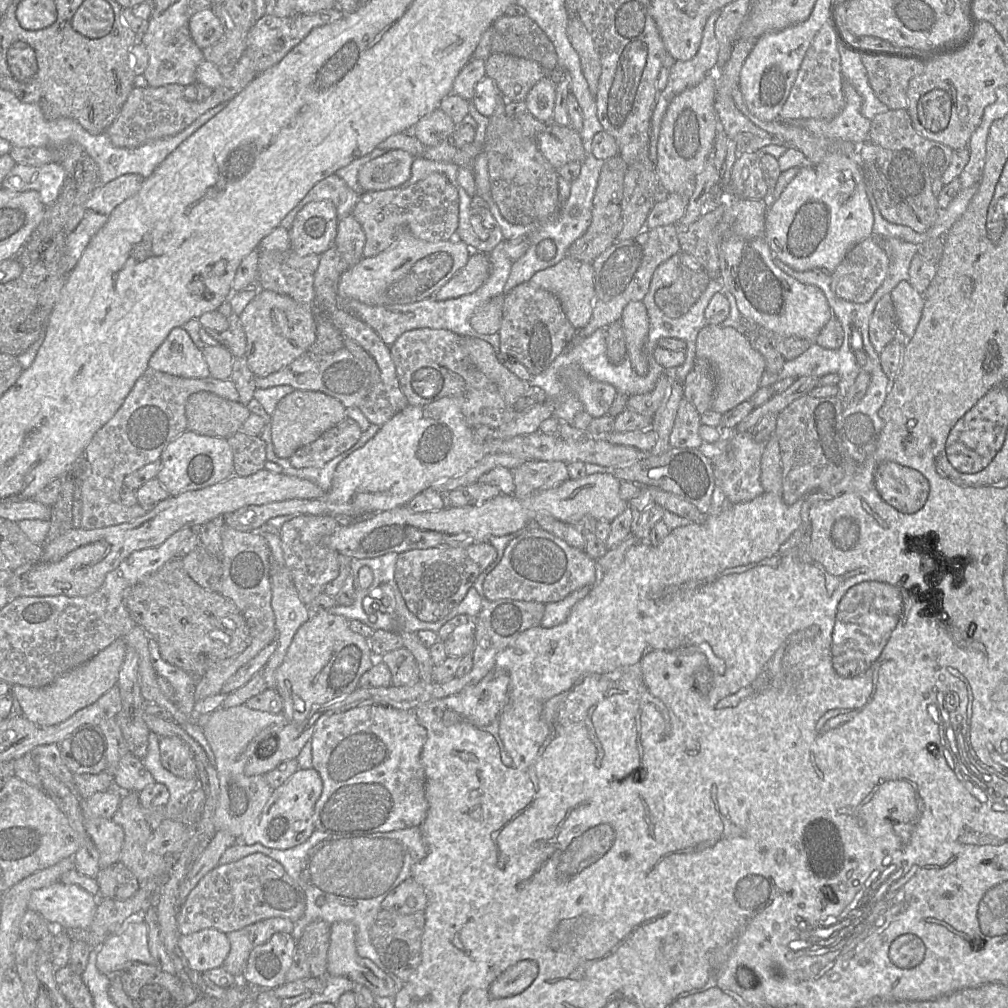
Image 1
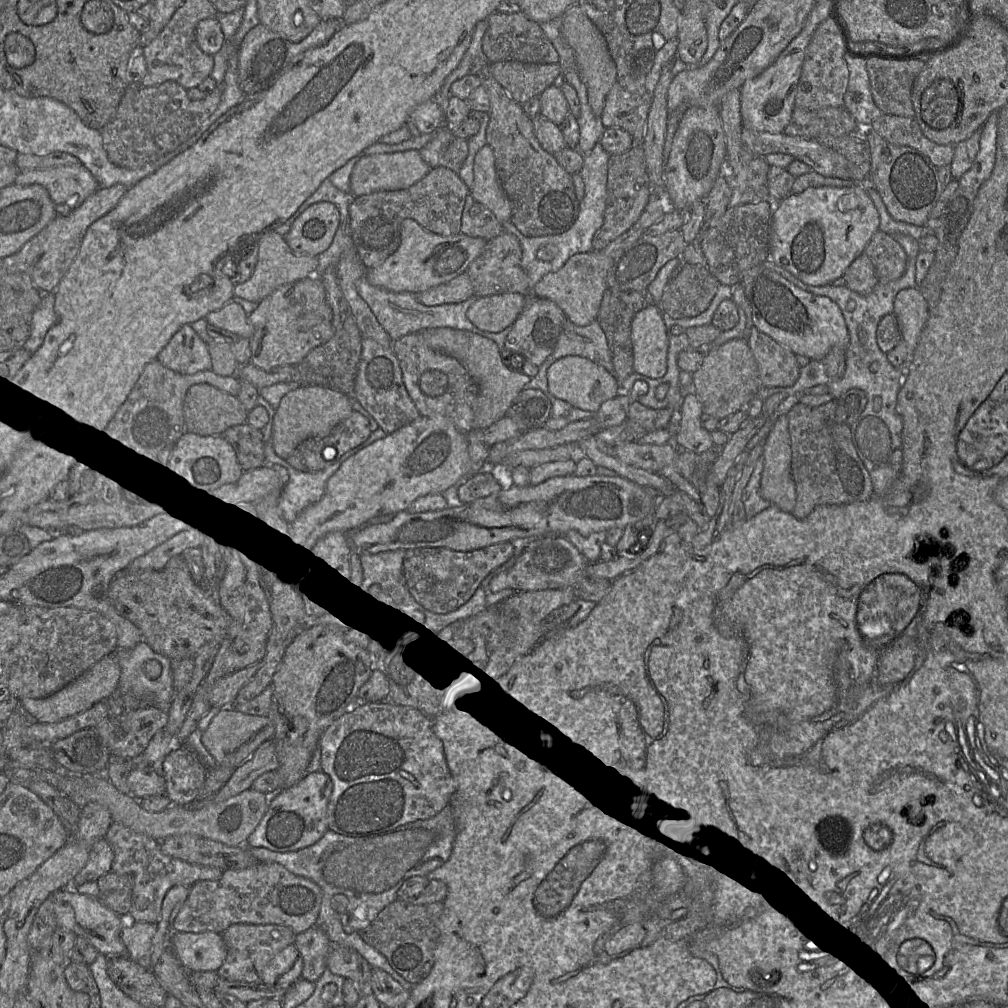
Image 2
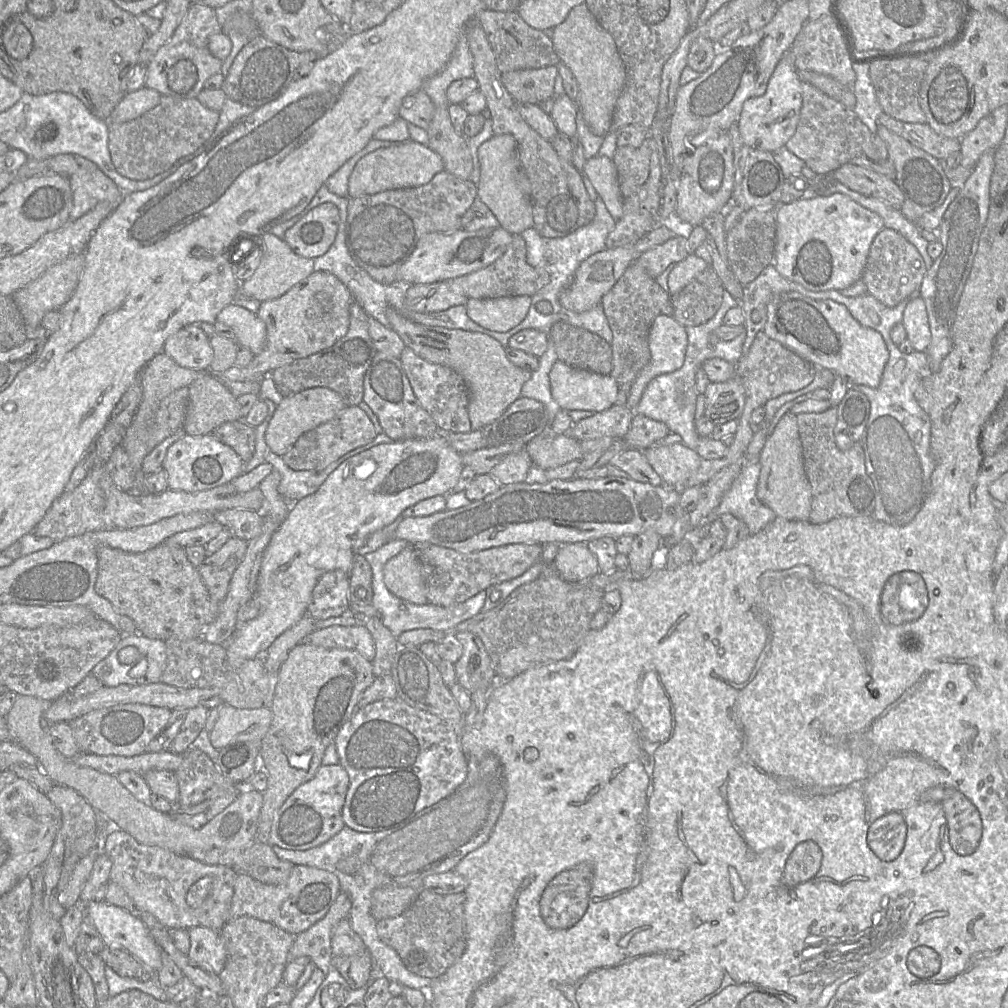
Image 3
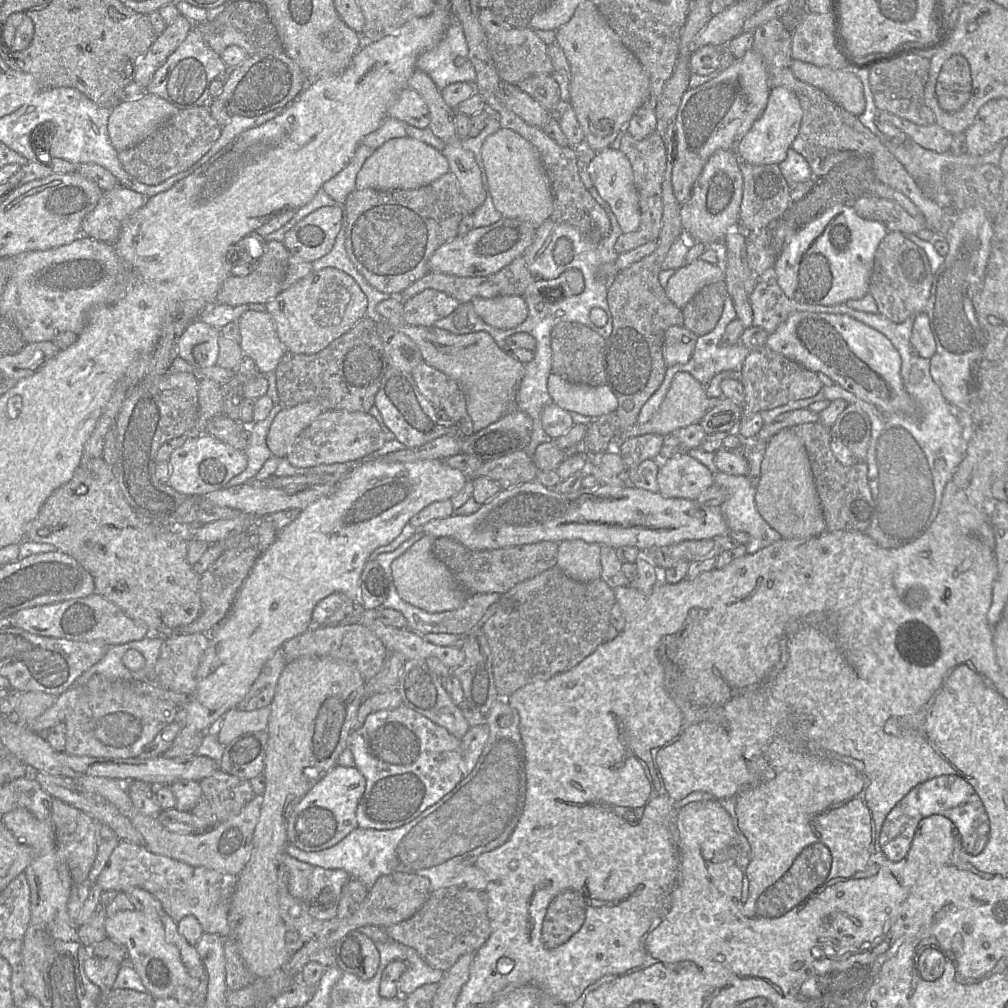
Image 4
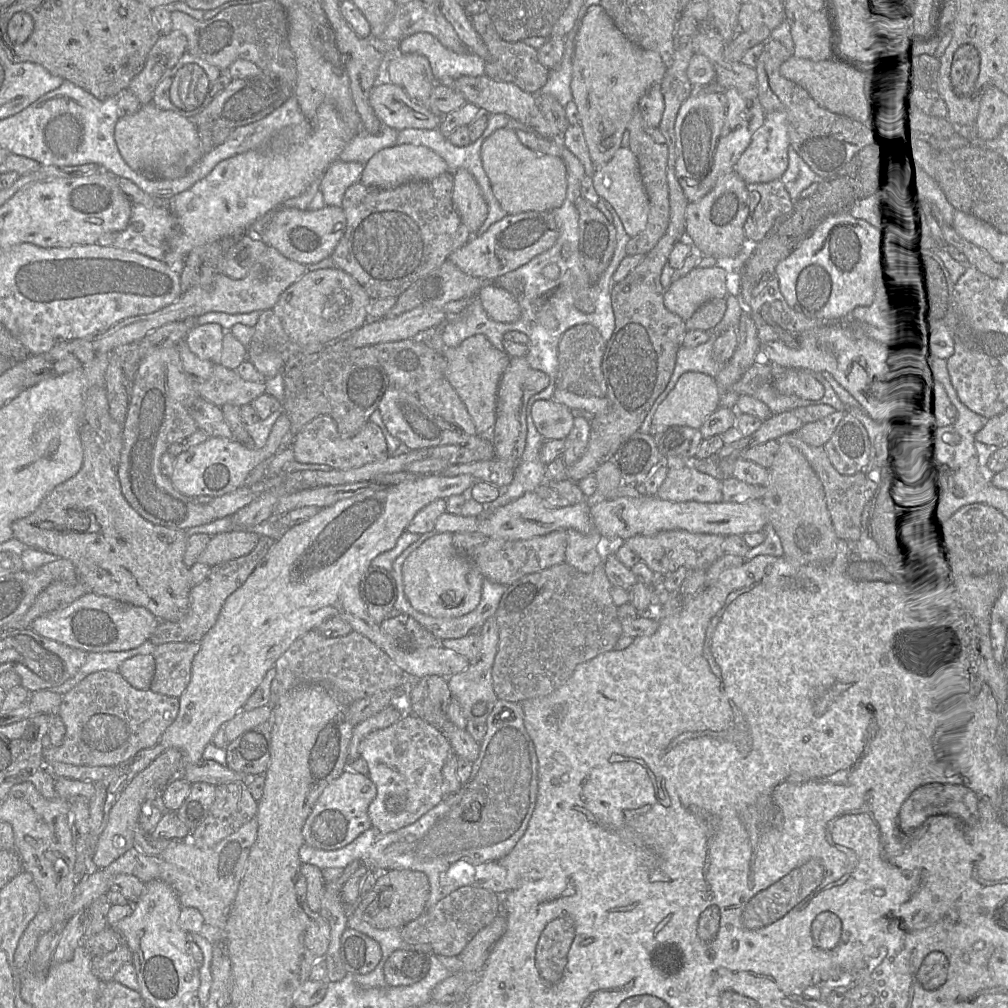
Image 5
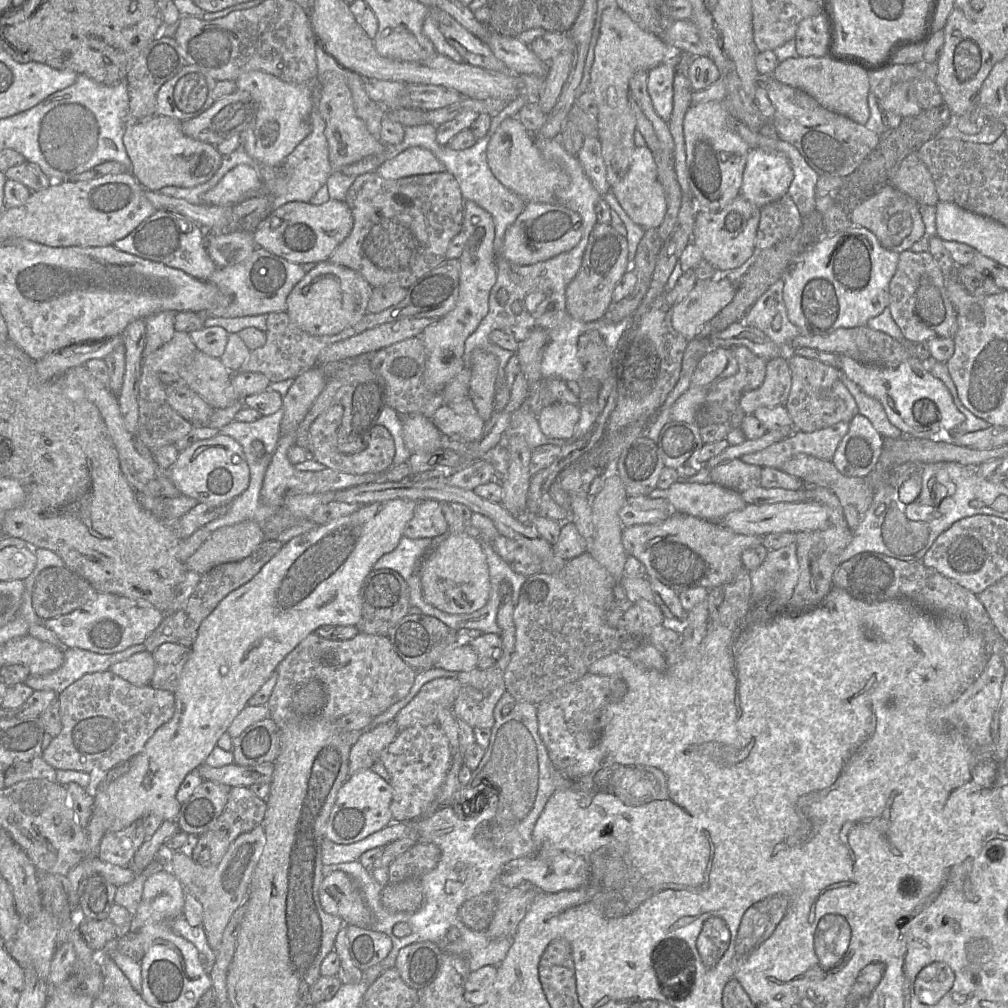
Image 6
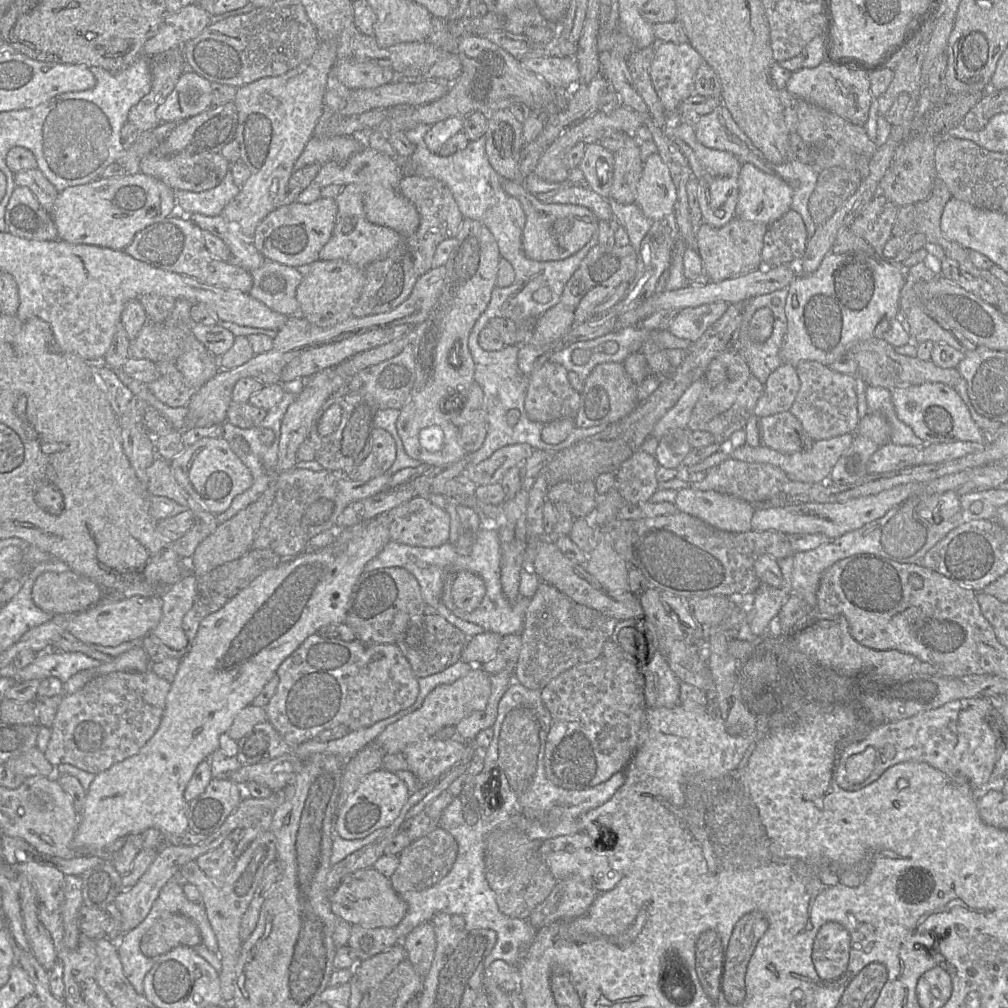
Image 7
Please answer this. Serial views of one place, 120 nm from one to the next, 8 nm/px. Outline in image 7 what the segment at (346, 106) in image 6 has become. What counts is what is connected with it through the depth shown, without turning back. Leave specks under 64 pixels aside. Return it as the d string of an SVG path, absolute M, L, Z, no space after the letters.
M357 131L353 135L324 138L312 137L296 160L294 172L315 162L321 164L322 168L314 180L321 188L331 184L358 185L362 194L367 219L374 224L391 228L404 237L409 237L417 231L420 224L420 216L415 205L400 192L400 182L404 177L402 169L395 159L371 149L365 142L366 133Z

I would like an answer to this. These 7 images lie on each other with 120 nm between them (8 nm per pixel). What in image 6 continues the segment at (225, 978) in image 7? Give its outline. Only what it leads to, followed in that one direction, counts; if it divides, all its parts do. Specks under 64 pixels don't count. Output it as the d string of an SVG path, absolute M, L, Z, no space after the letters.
M261 825L239 835L230 845L226 854L215 866L203 867L195 863L189 850L172 852L166 857L167 867L203 907L203 928L213 951L220 947L223 932L233 913L243 902L249 891L252 875L265 846L265 831Z

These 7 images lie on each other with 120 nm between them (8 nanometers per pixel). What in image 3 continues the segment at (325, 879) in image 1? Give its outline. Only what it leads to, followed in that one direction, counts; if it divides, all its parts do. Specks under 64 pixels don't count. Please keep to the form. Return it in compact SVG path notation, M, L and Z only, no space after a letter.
M488 755L479 762L468 762L466 779L449 795L392 828L366 833L345 826L324 844L308 850L288 850L276 845L271 849L280 860L333 873L339 880L340 892L347 893L352 901L348 915L351 927L363 940L383 976L426 992L434 980L410 972L397 952L380 940L376 929L378 921L371 914L373 891L386 885L420 890L426 877L452 871L467 854L488 841L505 800L506 786L501 763L496 756Z

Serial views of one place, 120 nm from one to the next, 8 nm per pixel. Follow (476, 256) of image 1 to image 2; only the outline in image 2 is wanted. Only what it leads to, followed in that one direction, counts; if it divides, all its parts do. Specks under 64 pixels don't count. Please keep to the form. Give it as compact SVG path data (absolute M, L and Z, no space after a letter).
M467 272L459 274L446 283L416 294L419 301L426 306L460 303L473 295L473 286Z

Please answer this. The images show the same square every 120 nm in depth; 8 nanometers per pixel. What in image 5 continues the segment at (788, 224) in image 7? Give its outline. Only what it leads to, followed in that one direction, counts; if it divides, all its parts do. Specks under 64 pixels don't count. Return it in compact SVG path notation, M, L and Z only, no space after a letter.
M780 179L746 185L749 193L749 215L744 224L744 233L747 239L759 243L775 220L792 210L794 203Z

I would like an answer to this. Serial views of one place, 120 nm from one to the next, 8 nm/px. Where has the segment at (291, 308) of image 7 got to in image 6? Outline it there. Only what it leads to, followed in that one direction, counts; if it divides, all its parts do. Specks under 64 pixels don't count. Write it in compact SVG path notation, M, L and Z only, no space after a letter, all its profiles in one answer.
M257 247L243 262L230 267L217 268L209 279L205 280L230 296L231 303L227 307L216 308L199 314L204 317L236 318L286 312L287 297L305 274L303 266L300 264L292 263L264 248Z

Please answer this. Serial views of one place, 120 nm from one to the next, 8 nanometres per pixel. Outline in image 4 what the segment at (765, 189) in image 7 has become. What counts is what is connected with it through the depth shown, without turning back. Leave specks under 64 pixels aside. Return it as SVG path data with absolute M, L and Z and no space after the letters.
M784 87L773 88L770 90L763 114L754 122L751 129L740 138L739 144L733 151L741 162L753 165L779 165L786 159L787 151L799 133L802 115L801 105L794 93Z

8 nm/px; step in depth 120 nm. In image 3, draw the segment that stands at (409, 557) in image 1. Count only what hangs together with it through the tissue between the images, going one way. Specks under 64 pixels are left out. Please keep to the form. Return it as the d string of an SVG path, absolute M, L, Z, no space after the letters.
M428 542L409 544L419 561L432 567L432 573L426 580L427 599L432 605L449 607L460 604L477 593L486 590L492 585L511 580L522 575L535 563L541 561L541 544L508 544L506 546L492 547L473 553L460 553L450 548L437 546Z

